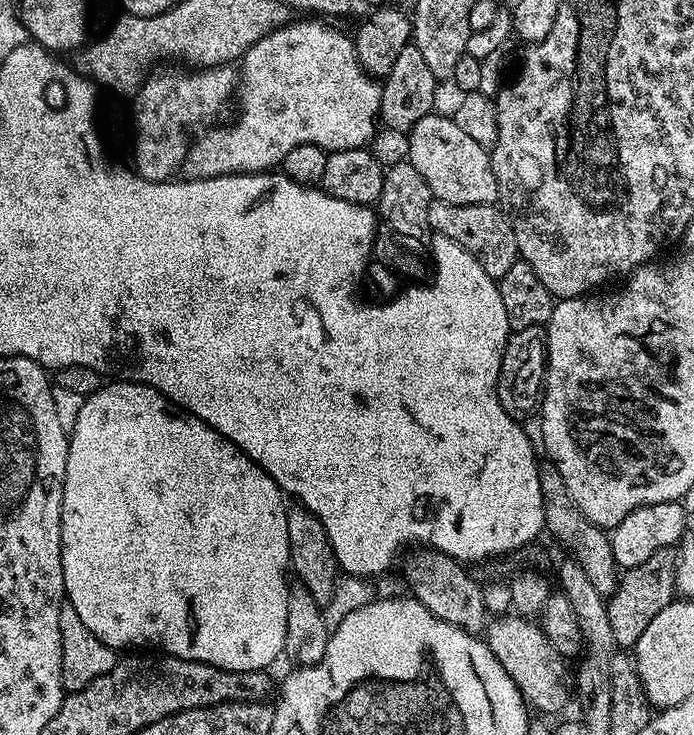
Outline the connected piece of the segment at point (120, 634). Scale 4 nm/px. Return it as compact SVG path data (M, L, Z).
M130 380L108 383L93 396L84 397L83 406L76 410L76 421L68 438L62 498L62 570L67 603L78 610L78 618L94 630L99 640L117 650L123 650L127 644L161 644L164 647L161 649L169 656L197 660L222 670L259 672L271 669L271 664L281 659L286 642L290 565L286 534L289 505L284 504L285 493L237 444L231 444L221 432L203 424L197 416L177 410L157 388L133 384Z

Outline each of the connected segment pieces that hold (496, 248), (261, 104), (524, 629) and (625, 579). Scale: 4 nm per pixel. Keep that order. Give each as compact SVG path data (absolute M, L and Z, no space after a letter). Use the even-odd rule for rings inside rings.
M433 199L428 211L428 228L437 236L445 236L458 246L462 246L486 270L493 282L499 282L502 274L514 266L520 251L518 242L514 242L514 230L507 216L496 204L447 204Z
M304 19L308 20L275 28L244 55L238 68L240 113L229 128L209 127L205 131L209 132L191 145L182 165L185 177L205 180L211 176L232 176L235 172L266 172L275 169L294 146L313 144L330 153L362 148L373 139L378 131L381 81L361 68L351 35L343 36L336 28L315 24L315 19Z
M519 614L511 615L500 616L487 625L486 646L499 658L502 668L518 686L520 695L535 711L536 708L540 712L562 711L568 704L568 692L570 696L570 676L564 673L565 657L550 646L539 623L531 624L531 619Z
M660 548L638 566L627 569L617 579L616 589L606 600L610 630L614 630L617 649L635 649L638 638L642 638L642 630L654 622L654 614L671 604L676 595L676 557L672 548Z

